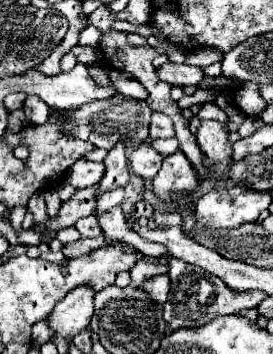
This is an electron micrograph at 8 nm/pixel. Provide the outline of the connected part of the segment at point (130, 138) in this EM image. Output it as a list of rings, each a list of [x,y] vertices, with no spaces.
[[[117,94],[105,102],[89,102],[69,114],[71,114],[71,120],[63,122],[63,128],[69,130],[69,134],[77,136],[79,140],[91,142],[95,148],[111,150],[117,144],[117,140],[123,140],[125,146],[129,150],[133,150],[141,142],[145,142],[149,136],[147,126],[149,126],[149,118],[151,118],[151,108],[147,106],[147,102],[125,98],[121,94]]]

